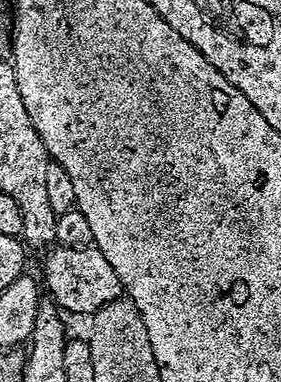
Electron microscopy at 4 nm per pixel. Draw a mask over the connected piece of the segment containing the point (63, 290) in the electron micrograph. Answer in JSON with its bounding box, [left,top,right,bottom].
[42,246,124,318]

